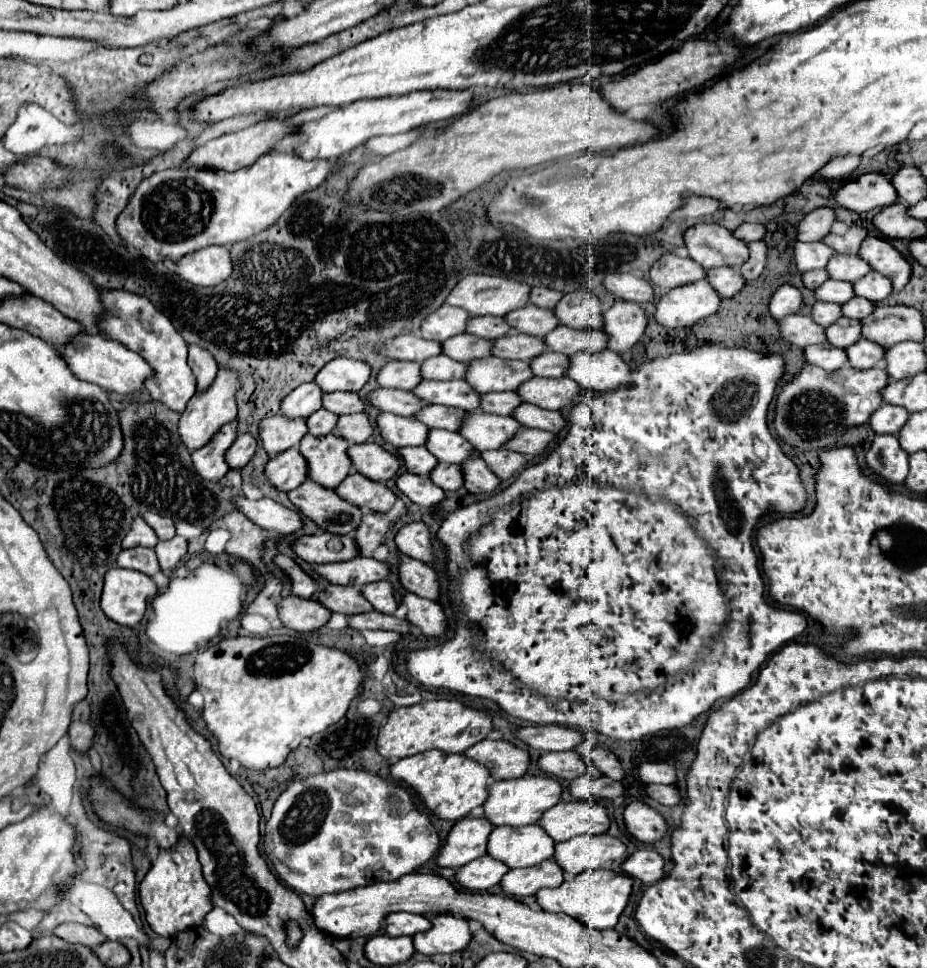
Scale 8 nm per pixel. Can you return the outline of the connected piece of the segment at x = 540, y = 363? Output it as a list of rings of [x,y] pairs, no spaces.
[[[546,351],[530,361],[530,369],[536,377],[562,377],[564,367],[568,367],[568,357],[556,355],[554,351]]]

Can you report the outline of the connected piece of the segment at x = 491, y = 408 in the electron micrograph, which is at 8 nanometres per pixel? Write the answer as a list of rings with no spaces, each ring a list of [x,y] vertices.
[[[514,391],[506,393],[484,393],[480,395],[480,409],[496,415],[512,415],[512,411],[520,405],[520,397]]]

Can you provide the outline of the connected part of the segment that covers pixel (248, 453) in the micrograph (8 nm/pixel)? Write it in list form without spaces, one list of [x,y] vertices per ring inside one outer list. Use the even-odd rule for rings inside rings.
[[[242,433],[236,437],[236,441],[230,445],[224,457],[230,469],[242,469],[252,459],[254,451],[256,451],[256,439],[248,433]]]

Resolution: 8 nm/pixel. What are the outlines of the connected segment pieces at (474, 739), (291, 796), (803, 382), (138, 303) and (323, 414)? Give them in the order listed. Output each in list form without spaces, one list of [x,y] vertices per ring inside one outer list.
[[[442,699],[442,701],[424,701],[410,707],[394,709],[380,729],[376,739],[376,751],[388,759],[404,759],[416,753],[438,749],[442,753],[464,753],[468,747],[482,741],[492,731],[492,721],[488,713],[464,707],[456,699]]]
[[[338,769],[306,779],[296,779],[278,797],[272,809],[272,817],[266,823],[264,847],[280,881],[288,889],[318,897],[324,893],[356,889],[376,881],[400,879],[402,875],[412,873],[430,861],[438,853],[440,839],[428,815],[416,809],[412,795],[406,789],[368,771]]]
[[[804,365],[790,383],[786,383],[776,397],[774,429],[778,437],[802,451],[824,451],[842,439],[844,431],[864,425],[870,415],[880,407],[880,389],[888,385],[888,373],[880,367],[858,371],[840,367],[826,373],[820,367]]]
[[[100,289],[100,301],[104,307],[104,317],[98,323],[100,331],[104,331],[110,339],[126,345],[130,351],[138,353],[154,371],[154,375],[144,381],[144,389],[154,401],[162,401],[170,411],[182,413],[186,403],[196,393],[196,379],[186,363],[188,345],[182,335],[172,327],[170,319],[154,307],[152,301],[140,295],[120,289]]]
[[[320,409],[320,411],[316,411],[314,415],[310,415],[310,419],[306,421],[308,433],[310,433],[310,435],[316,435],[316,437],[328,435],[328,433],[332,433],[332,431],[336,429],[336,419],[338,419],[336,415]]]

